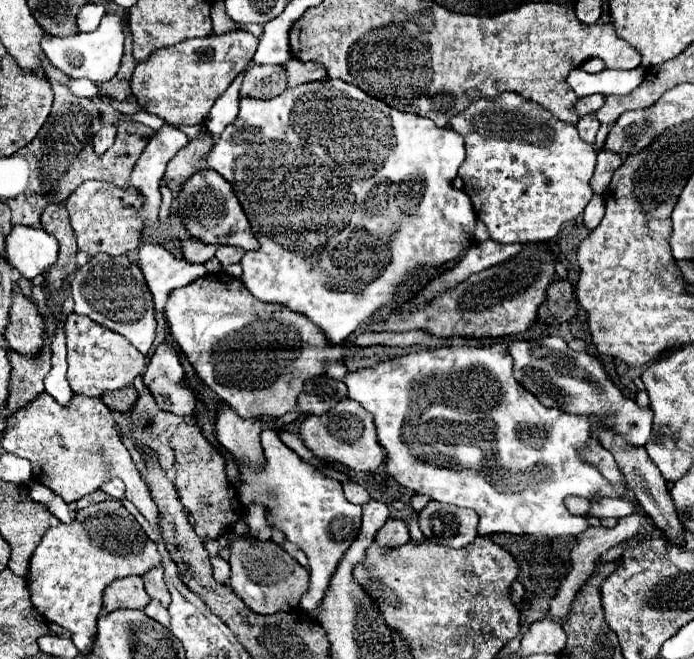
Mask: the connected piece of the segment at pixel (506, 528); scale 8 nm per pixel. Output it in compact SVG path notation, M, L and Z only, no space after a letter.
M497 341L493 345L483 345L483 347L439 347L439 349L421 349L419 353L409 353L403 357L395 359L385 359L375 367L365 367L357 371L347 371L343 361L333 361L325 367L327 377L339 379L347 385L347 397L359 401L373 417L379 433L379 441L383 449L387 451L387 471L393 471L397 475L397 483L411 489L414 494L423 494L433 497L435 501L445 504L455 504L459 507L469 507L475 509L477 515L481 517L481 531L479 535L493 535L493 533L513 533L513 535L579 535L589 527L585 517L575 517L571 515L563 501L567 495L579 495L587 497L589 501L593 499L603 499L603 497L613 497L613 499L623 499L627 495L627 489L623 485L613 485L607 481L593 465L587 465L585 461L579 461L577 451L579 451L579 441L585 441L591 435L591 421L589 417L579 417L579 415L569 415L561 413L559 409L549 409L541 405L531 393L527 393L515 379L513 379L513 361L511 353L505 347L505 343Z

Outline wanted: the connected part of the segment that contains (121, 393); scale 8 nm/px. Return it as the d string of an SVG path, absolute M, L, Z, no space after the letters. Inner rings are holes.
M133 385L125 387L125 389L119 389L119 391L107 391L103 393L103 403L111 409L111 411L117 411L117 413L123 413L123 415L131 415L137 399L139 399L139 393Z

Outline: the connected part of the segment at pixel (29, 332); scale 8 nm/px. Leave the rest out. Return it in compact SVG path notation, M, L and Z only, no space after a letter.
M13 291L9 325L5 327L5 339L11 349L33 357L43 345L43 317L39 315L33 301L29 301L21 291Z

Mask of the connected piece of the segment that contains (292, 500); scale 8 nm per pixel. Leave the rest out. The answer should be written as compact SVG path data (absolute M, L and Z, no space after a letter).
M261 431L261 445L265 455L263 469L253 469L247 463L239 463L239 483L237 491L243 505L263 505L267 511L267 521L271 527L283 531L289 543L305 551L309 559L309 593L301 599L301 609L307 615L315 615L335 565L349 549L361 527L362 506L348 502L343 493L343 485L333 477L327 477L315 465L303 461L295 451L281 443L277 431Z

